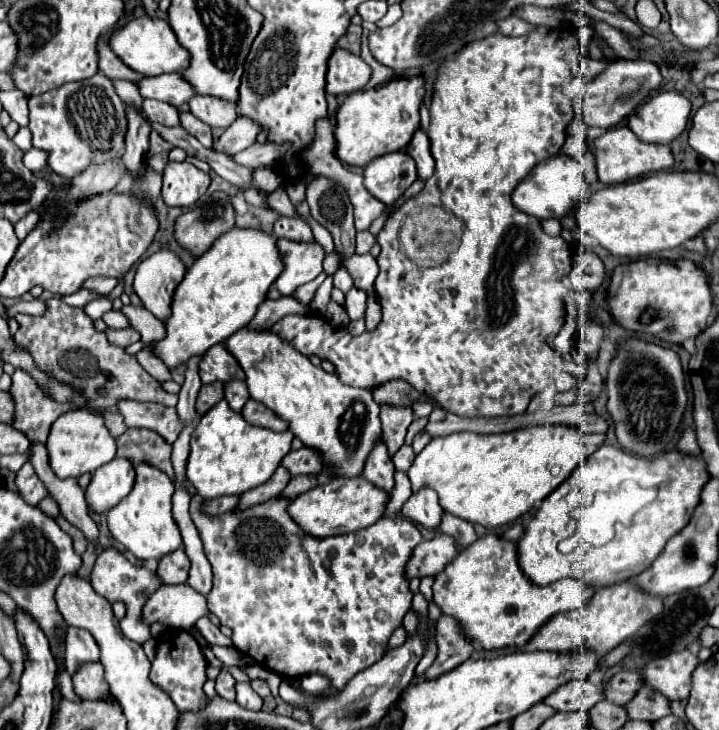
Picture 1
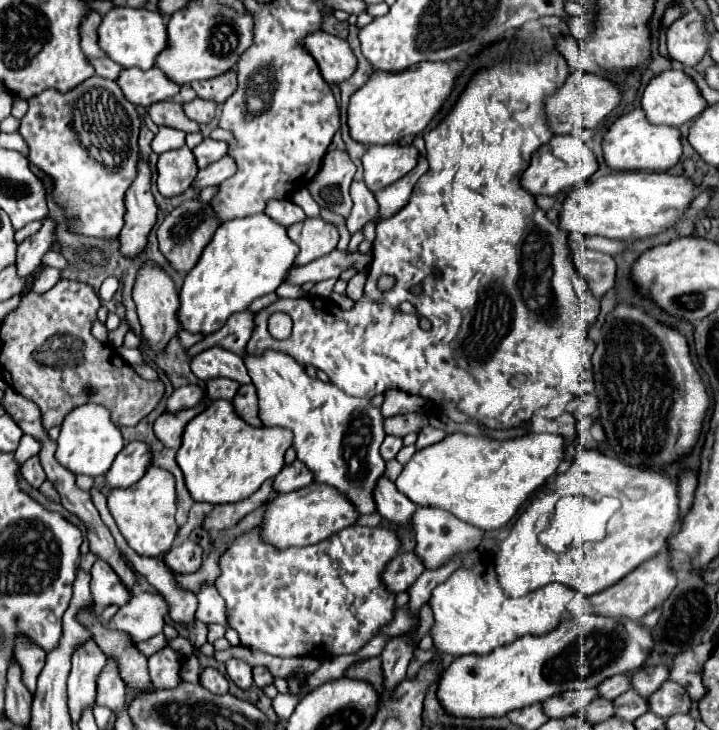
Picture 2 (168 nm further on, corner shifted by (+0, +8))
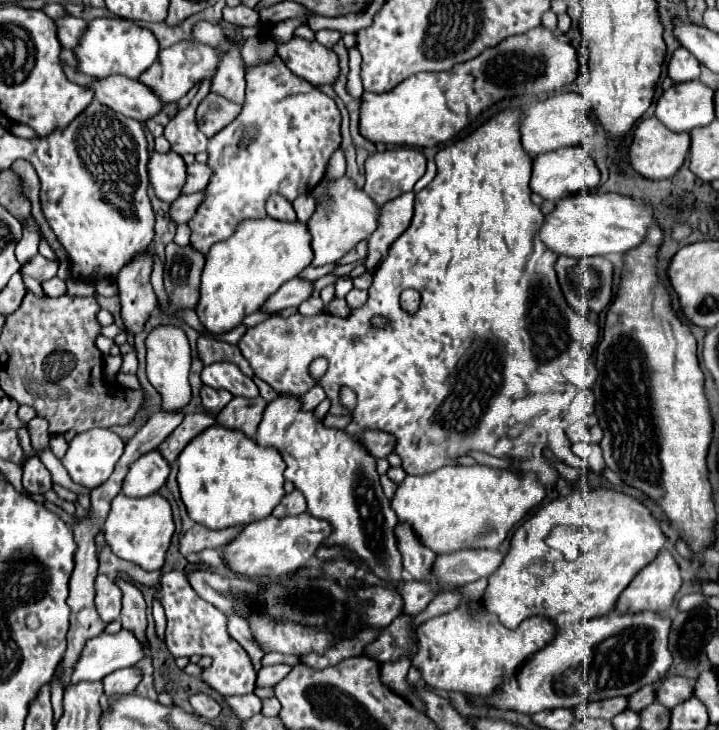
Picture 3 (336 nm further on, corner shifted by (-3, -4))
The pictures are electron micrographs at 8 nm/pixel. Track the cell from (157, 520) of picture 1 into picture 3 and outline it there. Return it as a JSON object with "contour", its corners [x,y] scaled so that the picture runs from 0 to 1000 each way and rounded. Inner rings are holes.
{"contour":[[[166,677],[160,679],[152,707],[146,712],[146,742],[154,748],[157,759],[171,767],[188,770],[199,781],[224,781],[241,729],[243,715],[238,704],[238,690],[224,677],[210,677],[204,682],[179,682],[174,677]]]}

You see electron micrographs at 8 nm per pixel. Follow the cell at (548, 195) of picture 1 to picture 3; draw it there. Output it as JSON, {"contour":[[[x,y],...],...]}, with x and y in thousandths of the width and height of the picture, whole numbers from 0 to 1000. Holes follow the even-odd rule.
{"contour":[[[789,200],[789,203],[772,205],[772,208],[761,208],[755,214],[747,214],[741,219],[741,241],[739,241],[736,255],[755,274],[777,277],[780,271],[789,271],[791,266],[830,258],[833,244],[836,244],[836,238],[828,227],[828,219],[808,200]]]}

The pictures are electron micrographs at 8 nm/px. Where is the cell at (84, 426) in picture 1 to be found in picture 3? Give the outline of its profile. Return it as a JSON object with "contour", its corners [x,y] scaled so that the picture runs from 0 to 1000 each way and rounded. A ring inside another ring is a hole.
{"contour":[[[127,586],[121,592],[107,595],[96,605],[96,614],[93,614],[85,633],[93,641],[102,660],[107,660],[113,666],[121,666],[121,668],[135,668],[154,652],[160,636],[166,633],[166,627],[171,622],[171,614],[174,614],[174,608],[160,592],[154,592],[149,586]]]}

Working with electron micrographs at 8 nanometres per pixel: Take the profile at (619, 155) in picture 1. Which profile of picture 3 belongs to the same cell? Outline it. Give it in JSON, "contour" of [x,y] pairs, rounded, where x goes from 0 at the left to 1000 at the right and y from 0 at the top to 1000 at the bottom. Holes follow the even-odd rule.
{"contour":[[[908,159],[908,162],[900,162],[886,170],[878,200],[875,200],[875,222],[894,244],[925,247],[925,244],[939,241],[942,233],[950,227],[953,214],[958,208],[958,197],[961,197],[961,192],[958,192],[955,181],[947,181],[947,184],[933,181]]]}

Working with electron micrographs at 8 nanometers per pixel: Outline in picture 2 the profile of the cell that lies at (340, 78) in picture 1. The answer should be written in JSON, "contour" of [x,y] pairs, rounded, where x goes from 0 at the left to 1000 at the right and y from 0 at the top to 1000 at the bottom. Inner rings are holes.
{"contour":[[[434,44],[417,60],[439,82],[445,101],[456,115],[473,115],[492,101],[495,77],[481,55],[453,44]]]}

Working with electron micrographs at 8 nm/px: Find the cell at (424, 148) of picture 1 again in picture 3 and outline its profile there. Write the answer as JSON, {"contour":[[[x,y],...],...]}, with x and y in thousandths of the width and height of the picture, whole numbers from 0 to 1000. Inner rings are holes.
{"contour":[[[566,263],[549,274],[541,274],[541,279],[530,282],[533,296],[527,296],[527,312],[513,323],[513,345],[508,359],[513,373],[519,373],[535,356],[541,337],[572,307],[574,277],[577,277],[577,263]]]}

